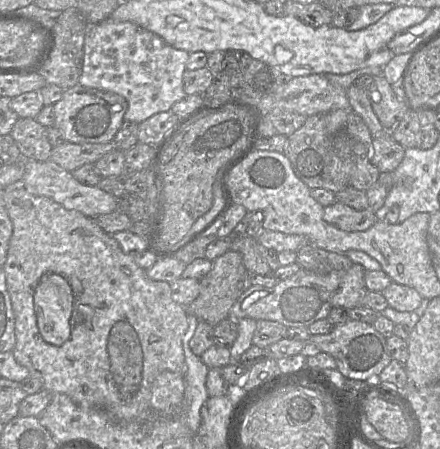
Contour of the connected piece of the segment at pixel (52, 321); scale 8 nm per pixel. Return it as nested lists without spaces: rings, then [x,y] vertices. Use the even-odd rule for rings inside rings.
[[[48,273],[41,277],[34,292],[37,326],[44,340],[61,346],[70,338],[73,291],[61,275]]]

